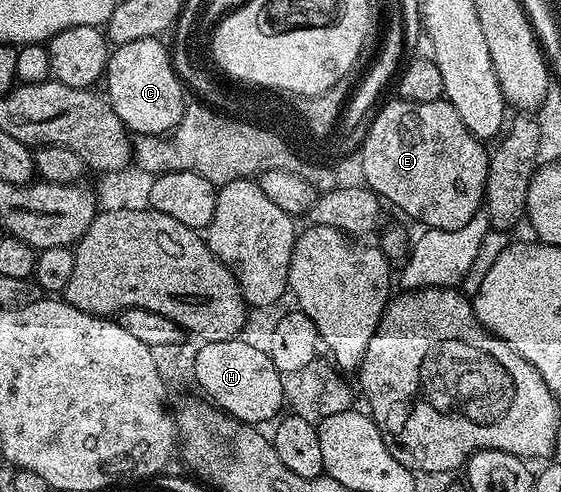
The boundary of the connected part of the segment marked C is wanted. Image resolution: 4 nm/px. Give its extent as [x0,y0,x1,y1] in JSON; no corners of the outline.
[103,37,187,135]

